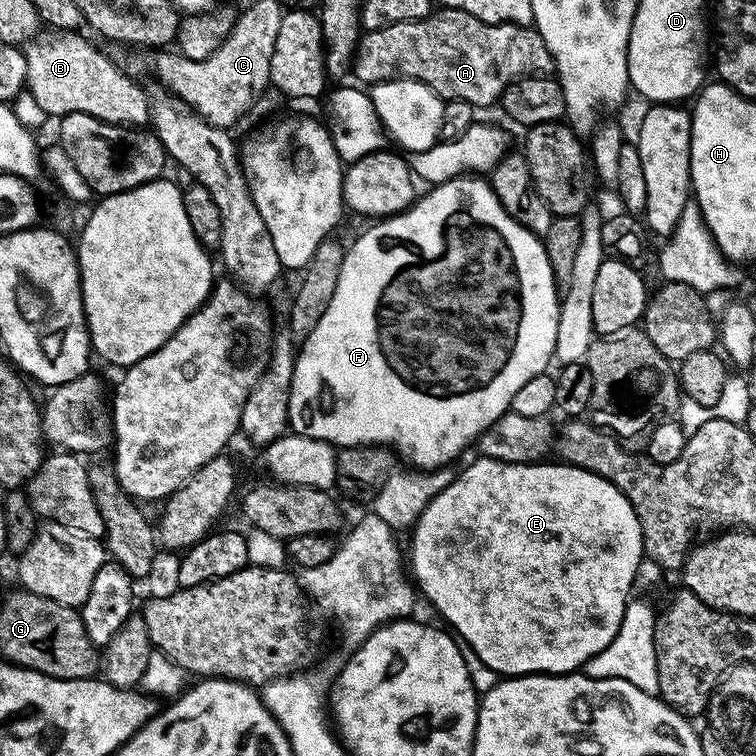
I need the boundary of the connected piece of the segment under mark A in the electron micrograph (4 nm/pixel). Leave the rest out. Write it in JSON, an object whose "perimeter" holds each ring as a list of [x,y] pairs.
{"perimeter":[[[441,7],[421,20],[394,22],[394,26],[364,32],[356,44],[350,69],[351,75],[356,75],[364,86],[397,78],[417,80],[430,86],[445,101],[465,100],[480,110],[487,104],[495,105],[501,94],[521,76],[552,76],[555,71],[554,58],[550,50],[546,50],[546,42],[542,42],[542,34],[538,34],[535,27],[527,24],[491,24],[474,18],[474,14]]]}

